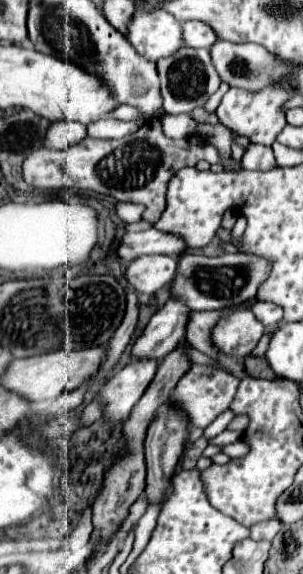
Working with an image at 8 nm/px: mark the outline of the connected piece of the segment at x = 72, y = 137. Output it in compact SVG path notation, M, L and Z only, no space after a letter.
M69 121L53 123L47 131L45 147L67 149L67 147L73 147L75 143L79 143L85 135L87 135L87 127L83 127L81 123L69 123Z

